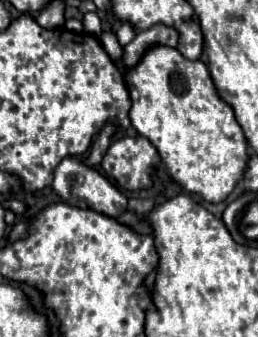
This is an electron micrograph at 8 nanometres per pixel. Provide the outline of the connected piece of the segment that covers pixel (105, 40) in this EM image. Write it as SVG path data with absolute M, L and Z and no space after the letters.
M102 33L102 37L100 37L100 43L104 45L104 49L106 49L106 53L112 57L112 59L116 59L116 57L120 57L120 45L118 45L118 41L116 41L116 35L114 33Z

